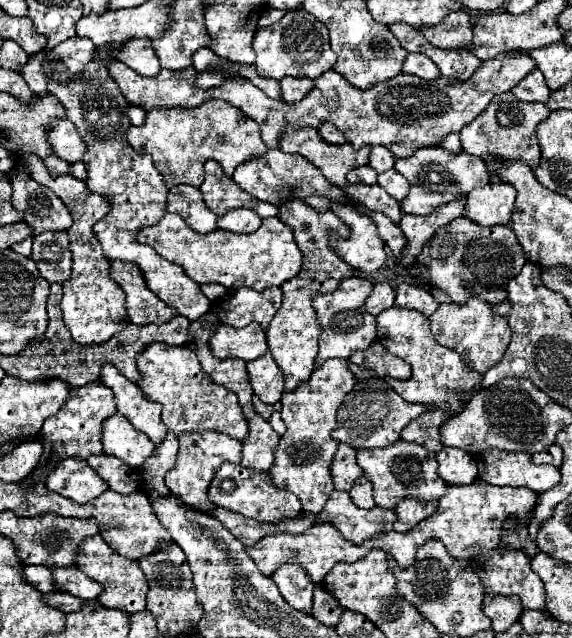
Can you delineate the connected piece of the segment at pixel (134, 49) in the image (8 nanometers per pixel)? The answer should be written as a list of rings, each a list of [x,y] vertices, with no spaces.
[[[148,38],[126,40],[120,48],[112,48],[112,56],[142,76],[156,76],[160,72],[160,62],[156,60],[156,52],[152,50]]]

